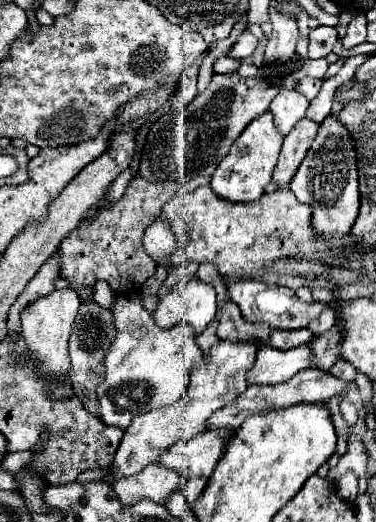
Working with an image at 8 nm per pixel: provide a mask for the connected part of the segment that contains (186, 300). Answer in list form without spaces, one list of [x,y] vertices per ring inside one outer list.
[[[192,277],[190,281],[176,285],[166,297],[160,299],[154,317],[162,329],[186,321],[194,327],[196,335],[200,335],[216,317],[216,291],[210,283]]]

